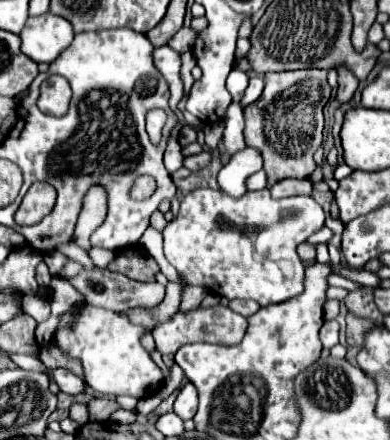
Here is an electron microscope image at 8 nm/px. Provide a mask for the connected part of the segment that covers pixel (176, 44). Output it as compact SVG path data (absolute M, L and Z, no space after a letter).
M183 27L181 31L177 31L171 41L167 43L169 47L173 47L177 53L185 53L185 51L191 51L193 49L193 41L199 37L199 33L191 27Z

